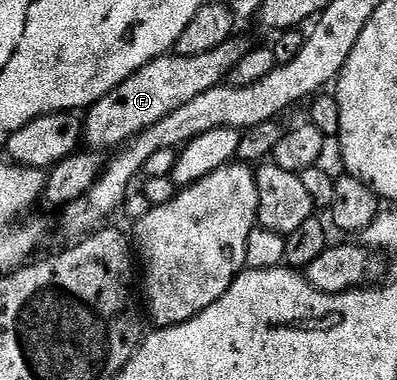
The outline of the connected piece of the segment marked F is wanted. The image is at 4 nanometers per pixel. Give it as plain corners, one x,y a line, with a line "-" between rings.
235,34
204,54
157,56
155,60
132,73
120,86
104,94
104,98
85,109
81,137
85,147
90,150
114,150
125,145
144,130
148,130
148,126
156,126
156,122
172,114
172,110
180,110
184,102
192,102
192,98
200,98
200,94
219,87
232,66
236,66
236,62
240,62
240,58
244,58
244,54
248,54
255,46
255,41

